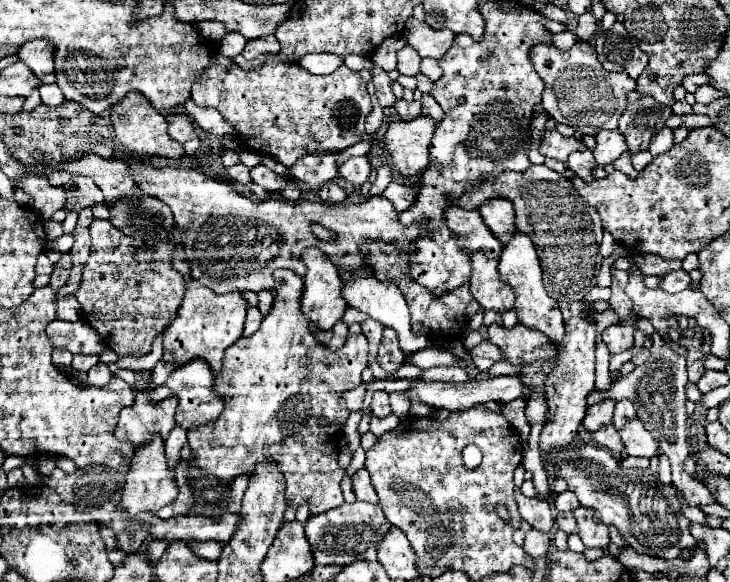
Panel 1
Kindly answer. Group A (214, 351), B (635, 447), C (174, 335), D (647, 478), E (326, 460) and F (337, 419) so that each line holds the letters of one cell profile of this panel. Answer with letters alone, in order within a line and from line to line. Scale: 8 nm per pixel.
A C
B
D
E F

